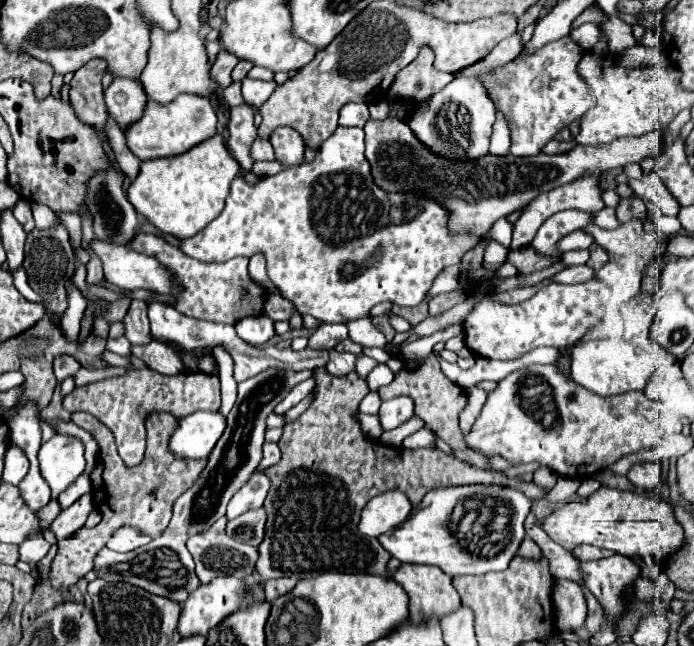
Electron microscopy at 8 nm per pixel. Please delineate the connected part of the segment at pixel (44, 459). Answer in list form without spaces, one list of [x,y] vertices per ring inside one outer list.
[[[54,434],[48,442],[42,444],[38,460],[40,474],[46,478],[54,500],[84,472],[86,466],[80,440],[60,434]]]

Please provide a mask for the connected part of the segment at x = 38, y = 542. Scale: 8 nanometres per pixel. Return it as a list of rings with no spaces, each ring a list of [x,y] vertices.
[[[40,534],[30,536],[26,542],[20,544],[20,560],[28,562],[28,564],[36,564],[46,556],[48,548],[50,548],[50,544]]]

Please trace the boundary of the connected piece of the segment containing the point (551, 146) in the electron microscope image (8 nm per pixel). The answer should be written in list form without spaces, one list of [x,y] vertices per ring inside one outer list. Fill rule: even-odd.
[[[555,139],[549,141],[542,149],[543,153],[554,155],[565,153],[576,145],[574,141],[557,141]]]

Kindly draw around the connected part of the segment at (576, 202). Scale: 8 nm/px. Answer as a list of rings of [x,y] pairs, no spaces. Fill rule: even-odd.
[[[584,177],[564,186],[554,188],[549,192],[542,193],[536,199],[534,199],[522,212],[522,216],[516,220],[514,224],[514,236],[512,236],[512,248],[520,248],[520,246],[526,246],[534,240],[538,228],[542,226],[542,222],[546,218],[550,218],[552,214],[560,212],[560,210],[568,210],[568,208],[576,208],[576,210],[584,210],[584,212],[594,212],[594,210],[600,210],[604,208],[604,202],[600,198],[602,190],[598,186],[598,180],[594,178]]]

